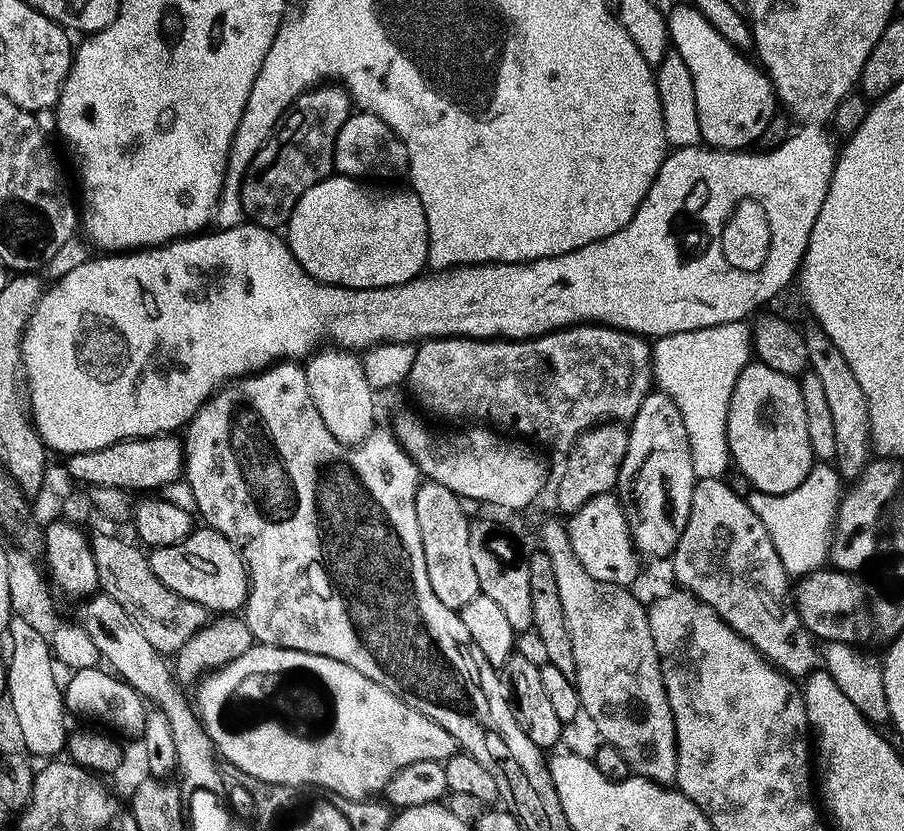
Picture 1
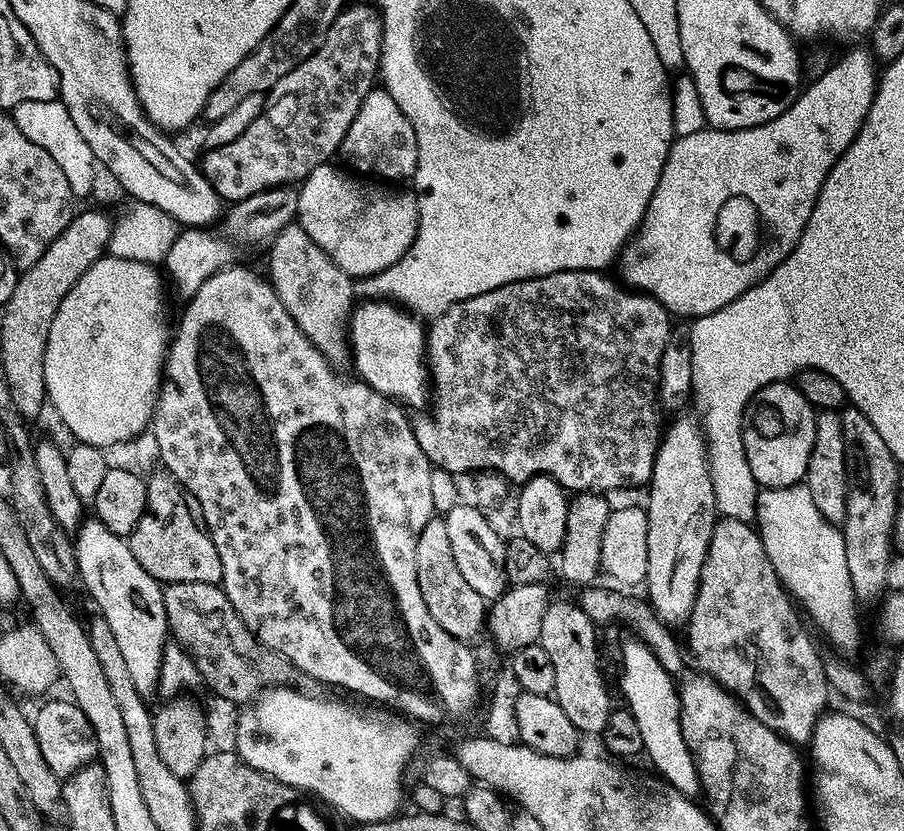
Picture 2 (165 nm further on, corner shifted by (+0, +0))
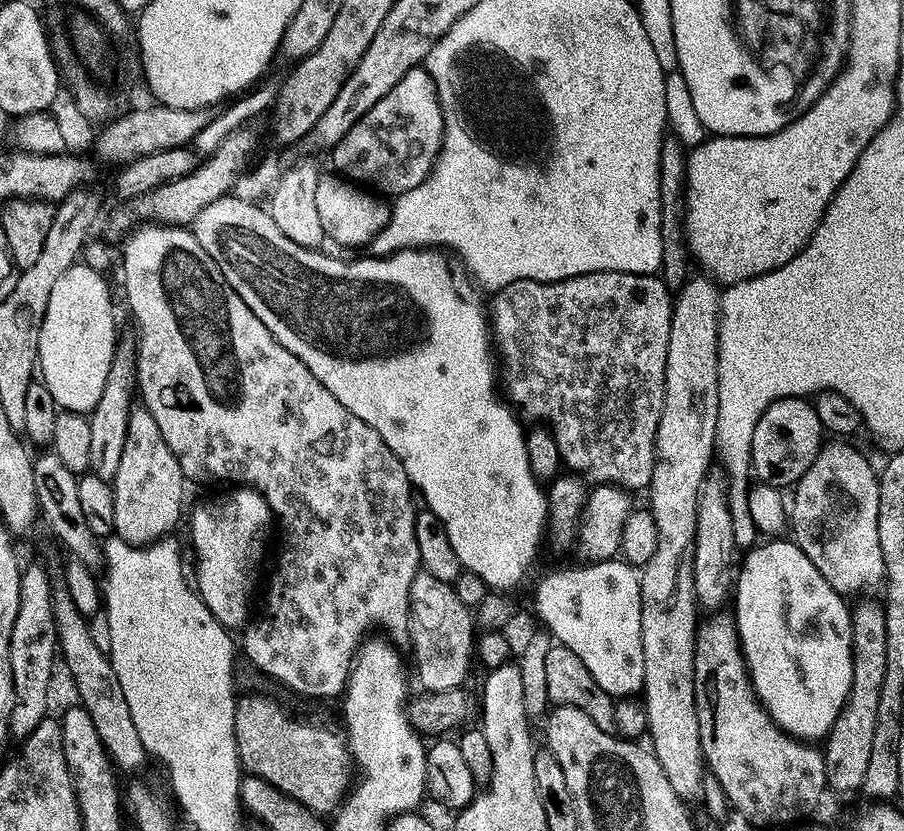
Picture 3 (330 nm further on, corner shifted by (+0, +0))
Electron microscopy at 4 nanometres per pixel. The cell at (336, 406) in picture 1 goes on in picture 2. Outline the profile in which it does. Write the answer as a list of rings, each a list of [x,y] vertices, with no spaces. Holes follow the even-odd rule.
[[[296,222],[288,224],[286,230],[273,238],[267,252],[267,275],[282,306],[286,306],[298,330],[306,334],[306,338],[322,353],[333,369],[340,370],[350,360],[348,327],[354,309],[353,277],[347,276]]]

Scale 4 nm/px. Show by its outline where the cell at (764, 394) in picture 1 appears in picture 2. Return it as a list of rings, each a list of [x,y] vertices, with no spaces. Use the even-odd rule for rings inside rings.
[[[795,383],[767,384],[752,395],[744,411],[744,427],[740,429],[740,433],[746,450],[746,462],[750,462],[750,470],[760,488],[785,488],[791,484],[801,483],[807,477],[810,450],[814,450],[815,425],[816,412],[812,404],[806,402],[806,398],[802,398]]]

